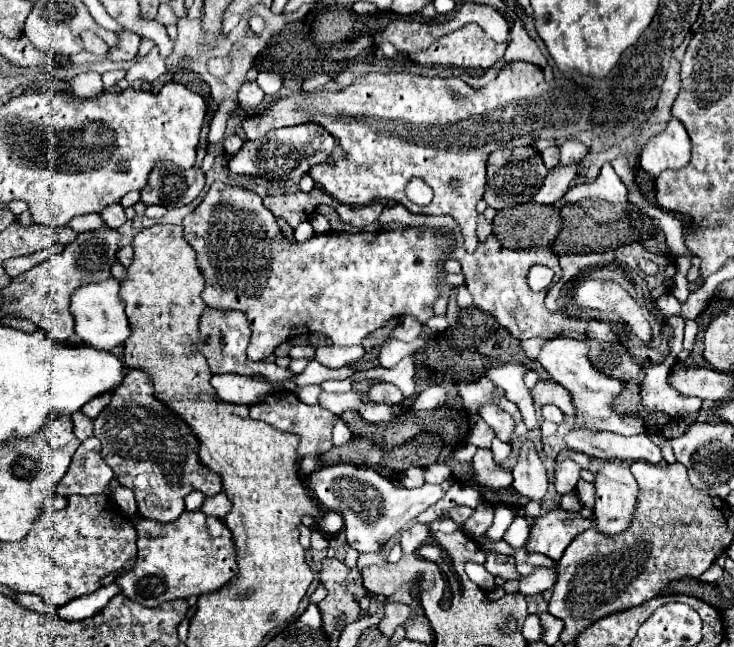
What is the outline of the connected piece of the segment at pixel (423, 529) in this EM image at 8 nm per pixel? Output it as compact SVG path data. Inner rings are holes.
M416 524L410 530L404 530L400 534L400 546L404 552L414 552L416 548L420 548L420 544L424 544L424 540L428 538L428 524Z

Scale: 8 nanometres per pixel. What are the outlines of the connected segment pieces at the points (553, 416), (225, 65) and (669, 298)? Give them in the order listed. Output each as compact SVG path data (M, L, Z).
M542 406L540 414L542 414L542 418L544 418L544 420L556 422L556 424L560 424L560 422L564 420L564 414L562 414L562 410L560 410L558 406Z
M210 58L206 66L214 76L222 76L230 70L230 60L228 58Z
M662 294L660 298L656 298L656 306L660 308L660 312L662 312L664 316L680 314L680 302L678 302L672 294Z

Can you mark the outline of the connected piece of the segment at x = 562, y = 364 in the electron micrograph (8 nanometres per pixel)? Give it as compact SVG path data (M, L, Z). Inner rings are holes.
M552 338L546 340L536 362L558 382L562 384L566 390L570 390L572 400L576 404L578 410L578 418L576 418L576 428L584 426L590 430L608 430L608 432L616 432L622 436L634 436L634 434L642 434L644 432L644 422L640 416L616 416L610 408L610 402L618 396L618 392L622 390L620 380L614 378L606 378L602 376L588 360L588 346L580 340L566 340L566 338Z

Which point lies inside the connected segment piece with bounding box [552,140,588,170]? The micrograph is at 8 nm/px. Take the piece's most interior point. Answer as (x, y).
(573, 151)

